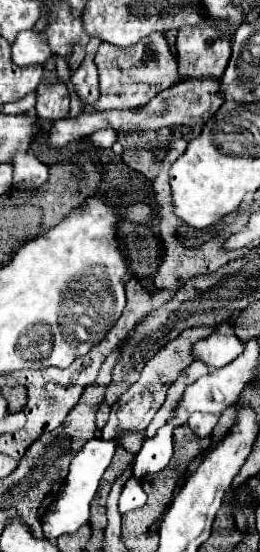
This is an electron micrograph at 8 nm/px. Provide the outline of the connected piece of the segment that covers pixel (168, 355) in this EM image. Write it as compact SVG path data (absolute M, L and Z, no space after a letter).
M200 325L200 327L190 327L190 329L184 329L184 333L180 333L174 341L168 341L168 345L164 345L148 363L145 364L140 374L139 380L134 383L123 395L120 397L120 403L126 403L130 397L134 397L136 393L144 390L144 387L148 387L152 393L154 393L154 409L152 409L152 417L148 421L148 425L154 418L157 410L162 406L165 401L167 390L169 386L174 383L182 371L186 371L196 359L192 359L192 345L204 337L210 337L214 331L218 331L221 325Z

